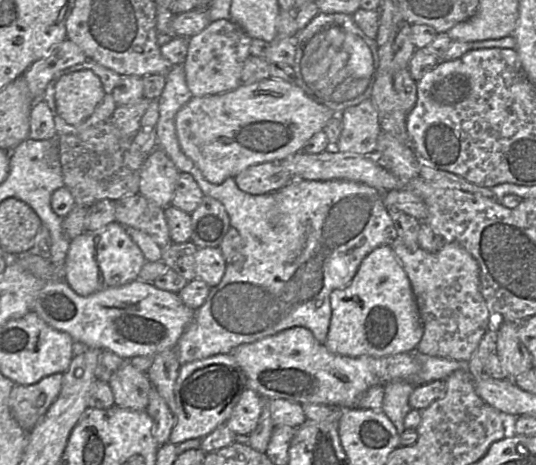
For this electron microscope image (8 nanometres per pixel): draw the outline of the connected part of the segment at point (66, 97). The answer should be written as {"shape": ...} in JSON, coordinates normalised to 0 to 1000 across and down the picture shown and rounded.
{"shape":[[[162,148],[112,163],[101,194],[106,241],[131,269],[162,256],[196,204],[185,166]]]}

